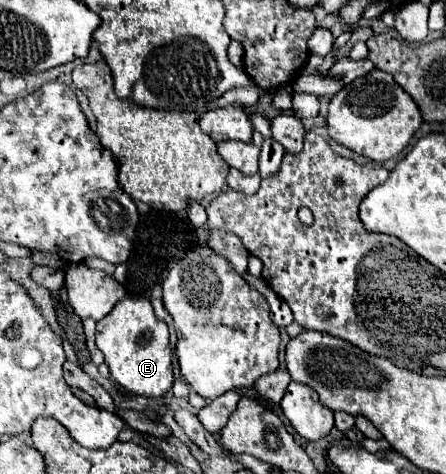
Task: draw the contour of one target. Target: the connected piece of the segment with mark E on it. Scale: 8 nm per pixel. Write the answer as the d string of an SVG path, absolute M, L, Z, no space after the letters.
M125 297L109 315L97 321L97 347L109 365L111 379L129 393L143 397L161 397L173 387L173 361L169 331L159 321L147 297Z

